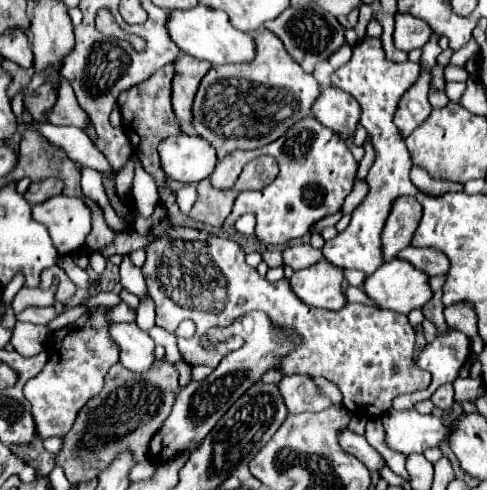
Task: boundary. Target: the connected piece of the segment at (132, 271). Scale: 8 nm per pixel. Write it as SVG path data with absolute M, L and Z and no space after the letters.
M124 255L124 261L120 265L120 281L122 281L122 287L128 289L130 293L134 293L140 301L148 299L148 289L146 289L142 271L138 267L132 267L128 255Z

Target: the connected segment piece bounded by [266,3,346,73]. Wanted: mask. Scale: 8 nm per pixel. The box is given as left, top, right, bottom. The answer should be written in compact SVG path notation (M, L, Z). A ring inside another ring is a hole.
M308 3L308 5L298 5L298 7L288 7L286 11L282 11L282 15L278 15L276 19L272 19L270 23L266 23L266 29L270 29L286 47L288 55L306 71L312 73L314 65L318 61L328 59L334 51L338 51L346 39L344 39L344 29L338 23L338 19L328 13L326 9L322 9L316 3Z

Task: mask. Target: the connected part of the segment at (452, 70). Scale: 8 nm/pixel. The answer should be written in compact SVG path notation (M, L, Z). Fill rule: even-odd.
M452 65L446 66L444 69L444 81L448 82L457 82L457 81L466 81L470 77L469 72L466 68L460 68Z

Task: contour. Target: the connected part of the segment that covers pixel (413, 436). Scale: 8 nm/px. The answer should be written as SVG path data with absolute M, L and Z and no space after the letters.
M390 409L386 415L382 415L382 425L386 431L384 443L392 451L404 455L438 447L438 443L450 435L450 425L444 425L444 421L434 415L422 415L416 409Z

